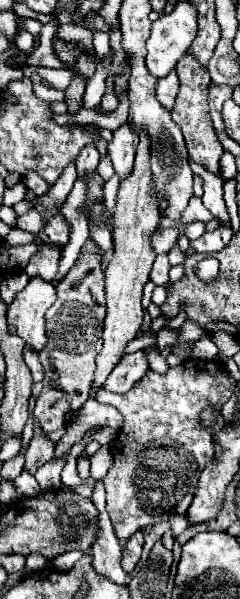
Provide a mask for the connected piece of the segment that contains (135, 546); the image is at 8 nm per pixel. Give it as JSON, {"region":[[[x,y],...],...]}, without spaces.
{"region":[[[135,531],[131,535],[131,539],[127,541],[125,549],[123,549],[123,561],[121,561],[121,565],[123,565],[123,569],[127,573],[131,573],[135,569],[139,557],[141,557],[141,547],[143,547],[143,531]]]}

